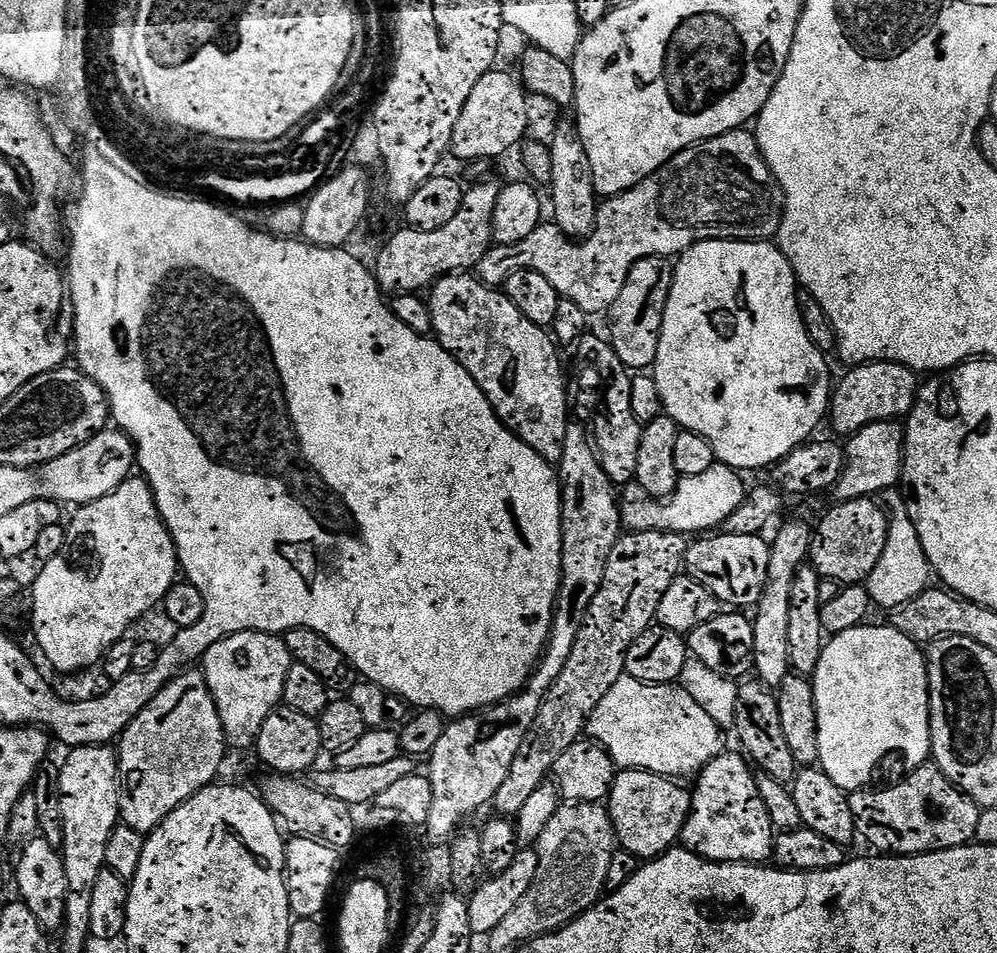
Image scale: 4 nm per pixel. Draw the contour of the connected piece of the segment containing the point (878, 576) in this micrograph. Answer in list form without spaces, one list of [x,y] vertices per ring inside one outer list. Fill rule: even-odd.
[[[907,507],[891,509],[884,549],[866,577],[868,596],[877,609],[890,610],[922,594],[929,587],[928,576],[930,580],[928,559],[922,550],[918,530],[914,530],[914,522],[908,516]]]

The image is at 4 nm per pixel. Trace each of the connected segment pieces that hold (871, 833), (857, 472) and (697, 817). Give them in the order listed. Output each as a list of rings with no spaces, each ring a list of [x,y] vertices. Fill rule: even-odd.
[[[935,766],[911,769],[905,780],[881,792],[861,790],[847,797],[855,831],[861,832],[880,854],[920,856],[942,848],[961,848],[976,835],[980,805],[965,796]]]
[[[895,419],[873,420],[852,433],[846,444],[846,459],[840,480],[834,485],[835,499],[863,500],[875,497],[875,492],[899,485],[904,466],[904,428]],[[849,443],[849,444],[848,444]]]
[[[721,751],[699,769],[700,777],[692,792],[692,813],[685,824],[683,821],[678,840],[689,852],[707,860],[762,864],[772,854],[774,825],[758,794],[753,771],[748,770],[749,763],[736,752]]]

